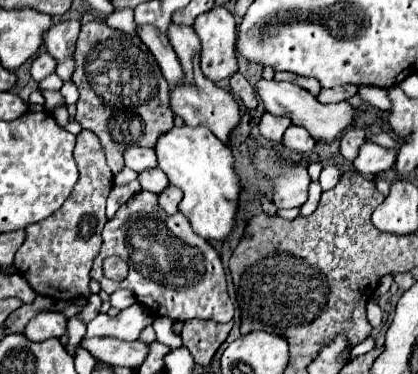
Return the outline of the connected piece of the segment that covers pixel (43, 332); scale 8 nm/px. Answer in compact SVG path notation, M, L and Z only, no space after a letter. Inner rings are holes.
M57 311L39 313L25 327L25 335L33 341L43 341L49 337L61 337L65 333L67 333L67 317L63 313L57 313Z

